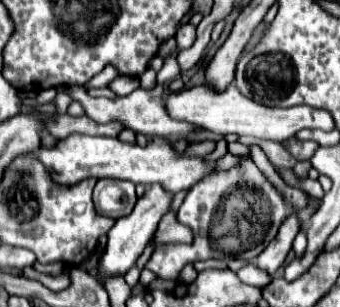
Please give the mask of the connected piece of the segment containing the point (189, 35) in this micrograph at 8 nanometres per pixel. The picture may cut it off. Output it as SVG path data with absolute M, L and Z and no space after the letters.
M189 23L183 25L183 27L179 27L179 31L175 33L175 41L177 41L177 49L179 51L191 47L193 41L195 41L195 27L189 25Z

